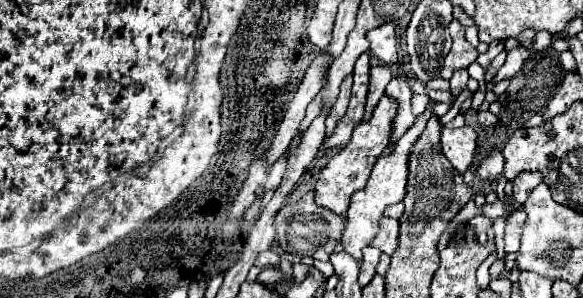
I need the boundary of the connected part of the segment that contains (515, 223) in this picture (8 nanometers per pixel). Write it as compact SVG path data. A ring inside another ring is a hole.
M522 208L512 212L512 216L506 220L506 232L504 232L504 244L506 246L504 246L504 250L508 254L516 252L520 246L520 234L522 234L524 220L526 220L526 212Z

